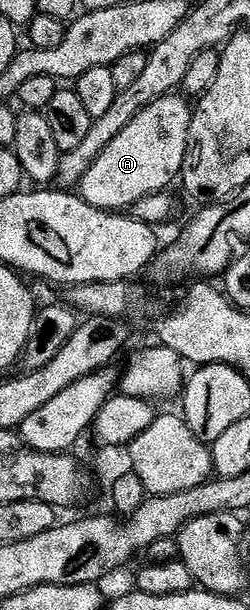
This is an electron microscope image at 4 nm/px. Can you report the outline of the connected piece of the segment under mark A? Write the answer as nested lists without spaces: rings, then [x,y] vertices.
[[[180,94],[150,102],[150,106],[142,109],[130,126],[126,126],[122,134],[98,154],[78,186],[78,195],[95,208],[128,210],[150,194],[171,189],[171,184],[177,183],[188,145],[193,109],[187,102]]]

